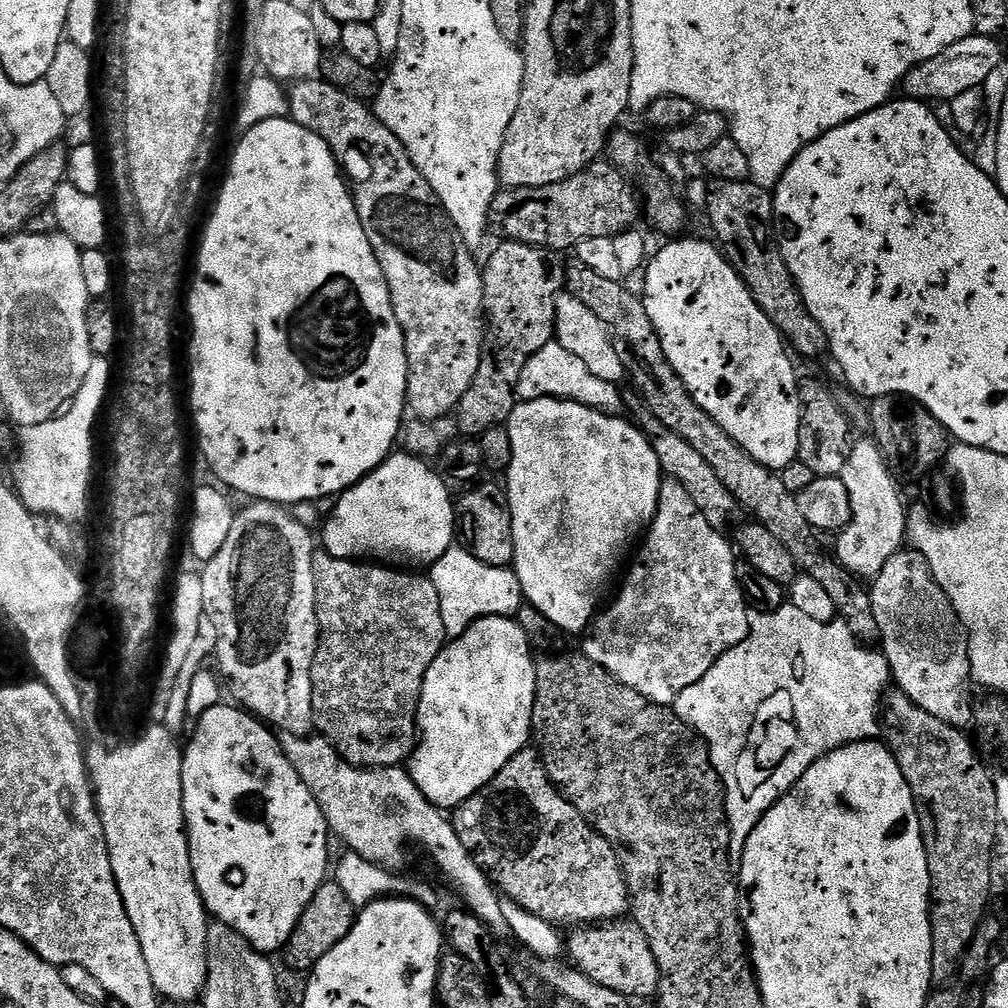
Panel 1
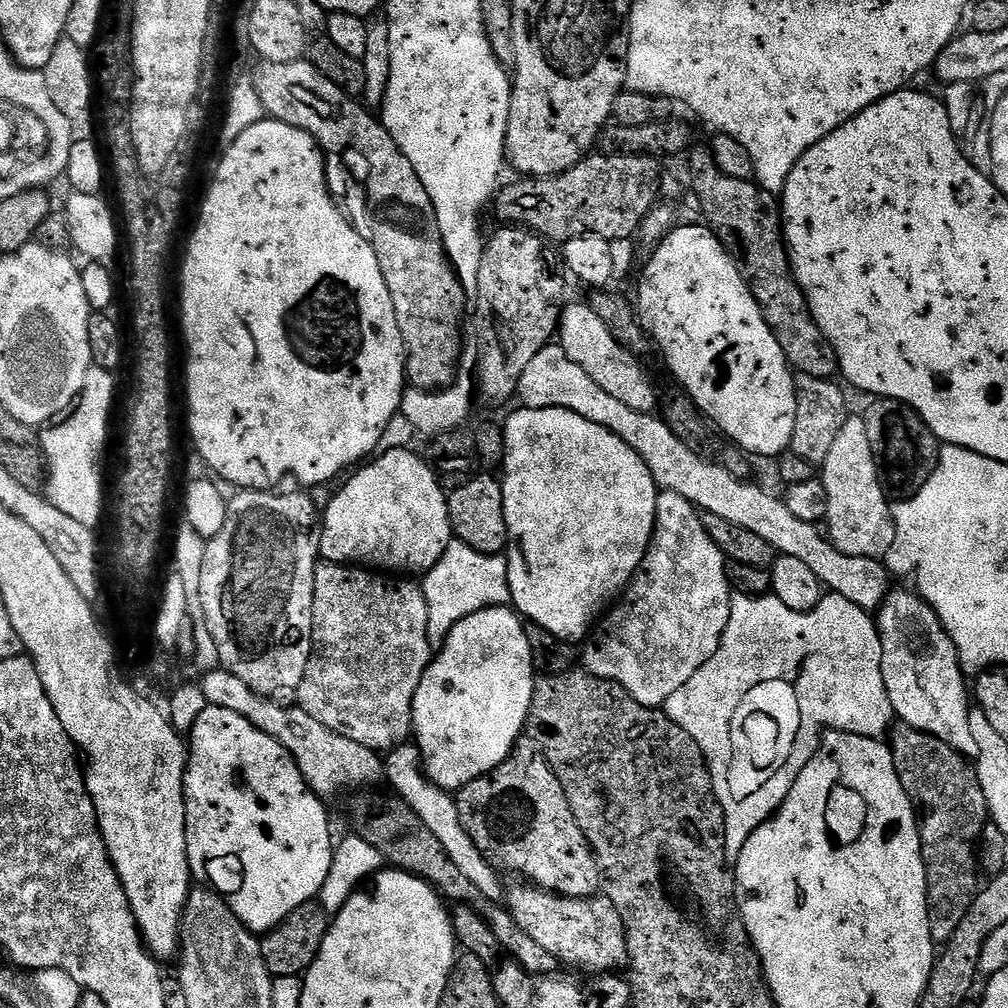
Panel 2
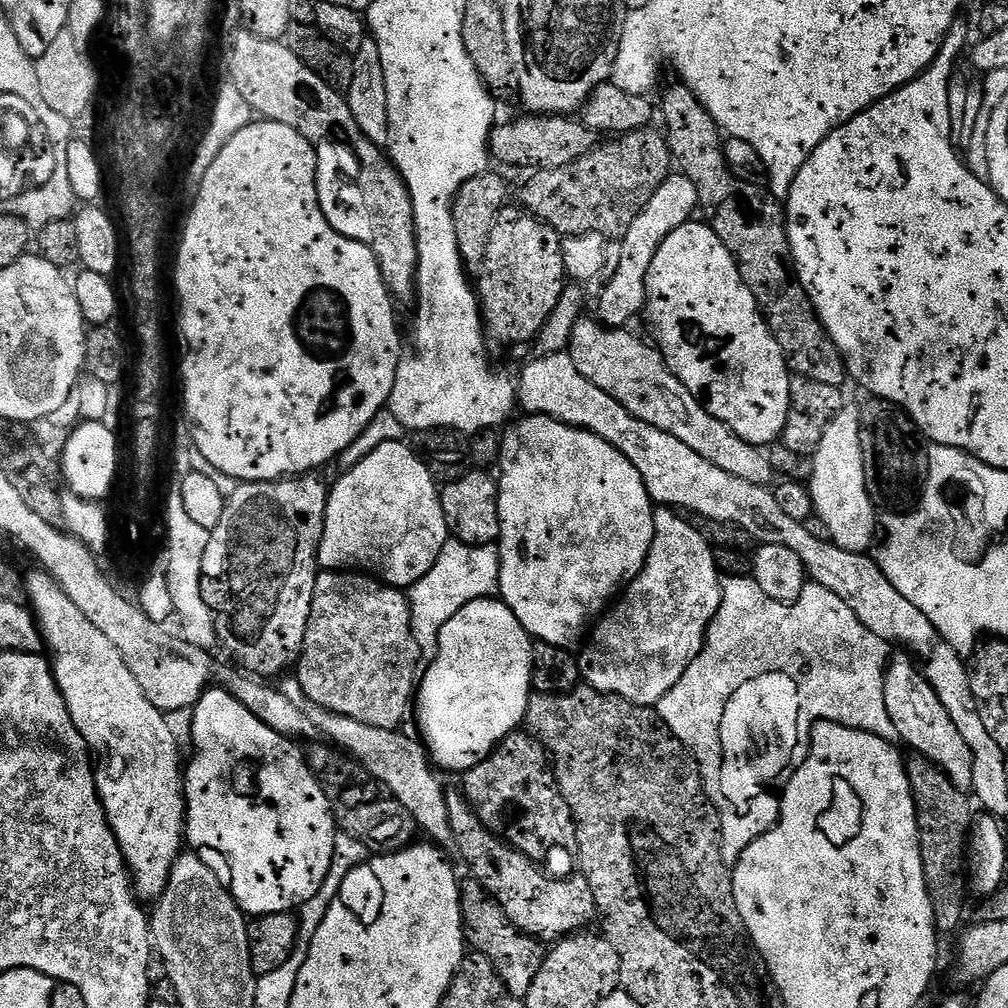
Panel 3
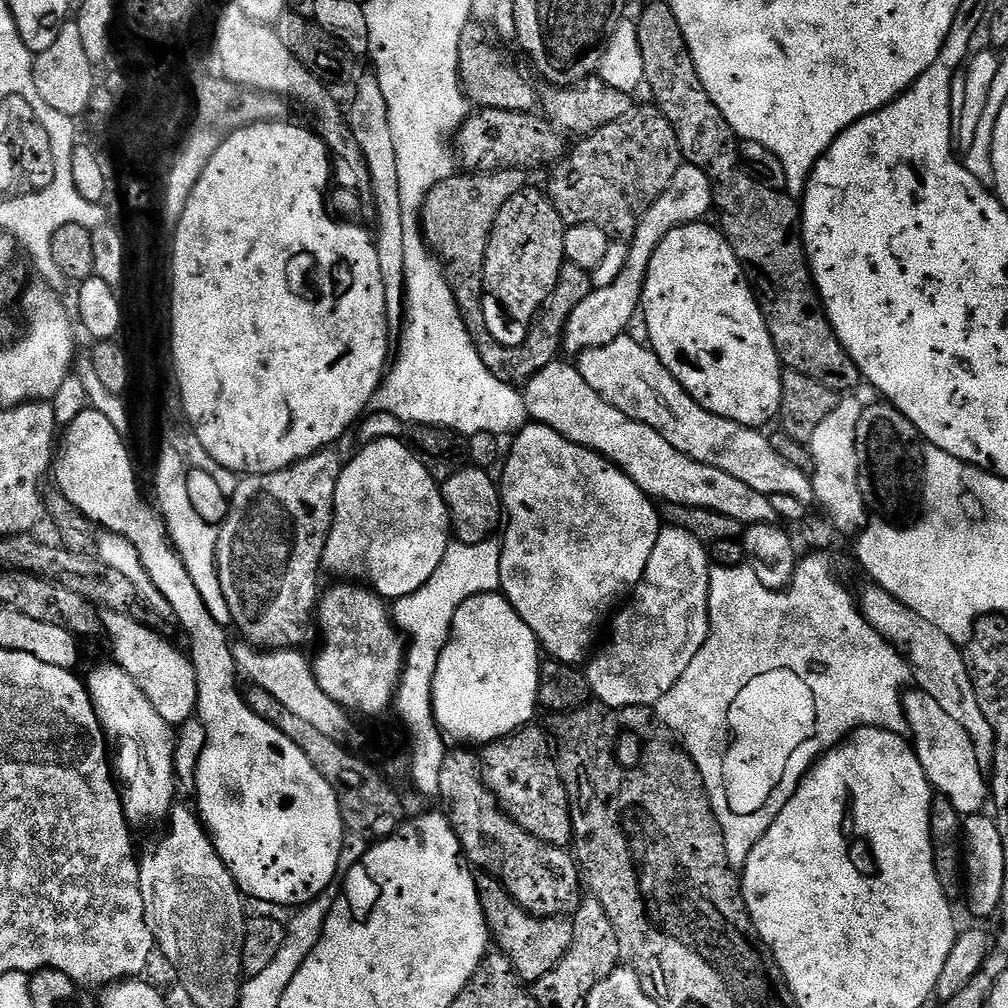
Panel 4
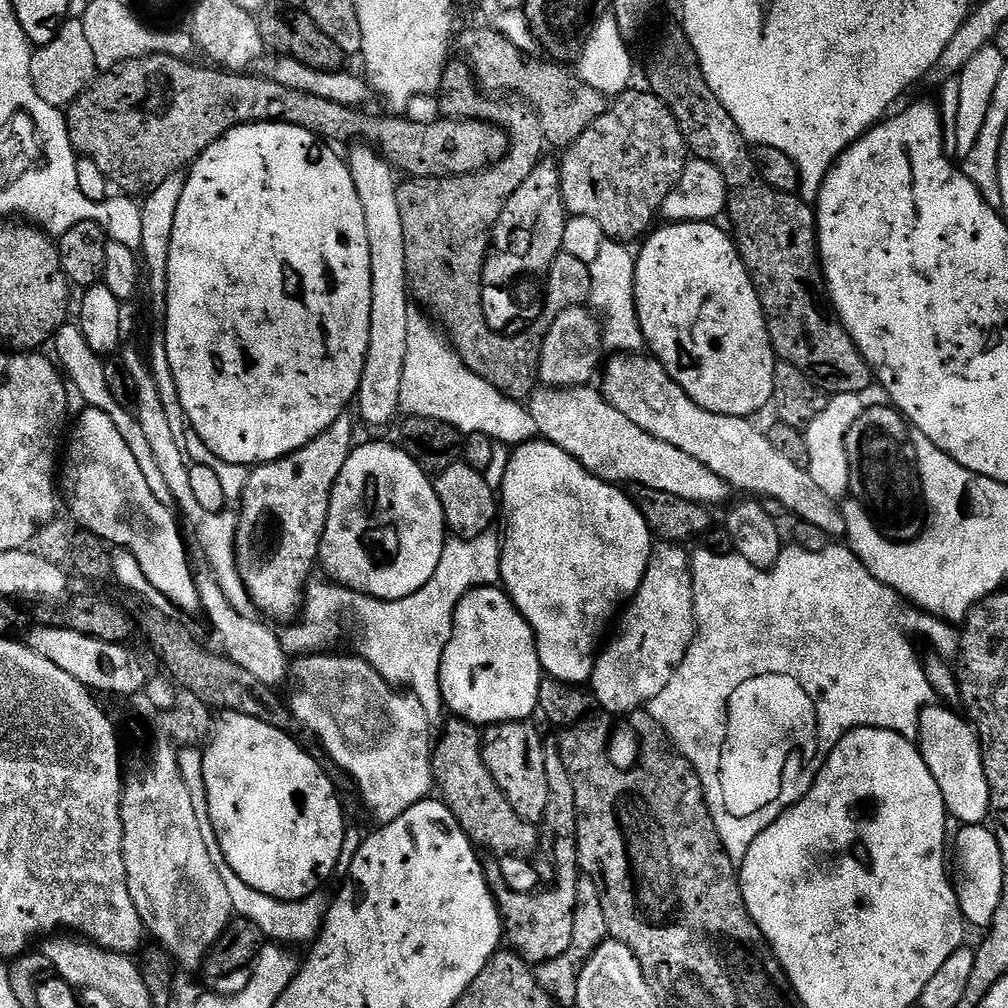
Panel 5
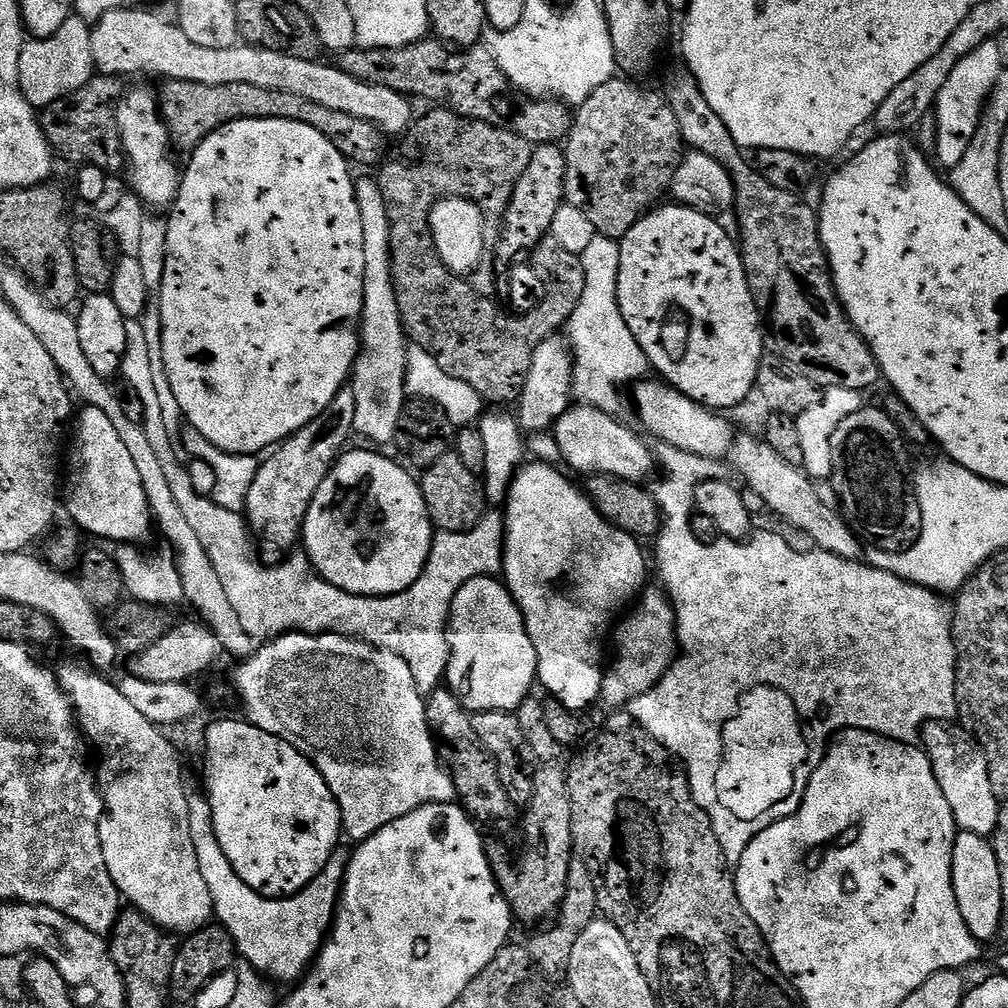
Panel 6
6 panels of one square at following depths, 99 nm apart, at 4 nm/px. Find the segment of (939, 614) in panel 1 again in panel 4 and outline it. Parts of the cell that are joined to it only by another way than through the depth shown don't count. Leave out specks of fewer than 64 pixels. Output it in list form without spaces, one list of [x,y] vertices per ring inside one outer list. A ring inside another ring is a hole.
[[[919,690],[905,691],[902,697],[904,716],[908,720],[908,732],[916,756],[922,762],[922,770],[928,783],[943,799],[954,806],[961,817],[975,816],[985,811],[984,803],[990,800],[990,784],[986,779],[985,769],[978,762],[978,754],[974,750],[974,742],[970,742],[970,734],[930,698],[930,694]]]

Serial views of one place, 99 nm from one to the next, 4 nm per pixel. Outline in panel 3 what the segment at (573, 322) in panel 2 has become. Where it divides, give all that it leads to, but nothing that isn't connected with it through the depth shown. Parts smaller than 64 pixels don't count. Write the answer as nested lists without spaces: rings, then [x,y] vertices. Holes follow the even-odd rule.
[[[582,318],[576,323],[570,345],[570,355],[574,358],[574,366],[582,370],[582,378],[594,382],[598,390],[606,390],[606,394],[630,410],[634,418],[686,442],[694,454],[702,454],[702,458],[718,466],[718,470],[726,470],[726,474],[734,474],[734,478],[742,478],[742,482],[765,486],[773,483],[771,455],[738,438],[730,426],[714,418],[700,397],[672,373],[659,348],[631,336],[631,331],[606,328],[599,319],[588,319]]]

